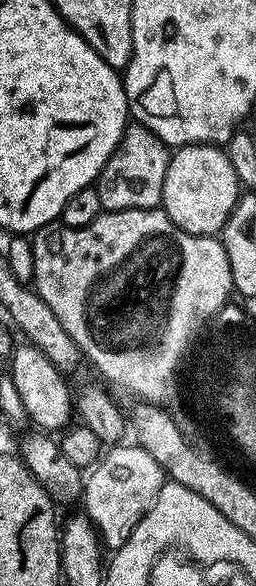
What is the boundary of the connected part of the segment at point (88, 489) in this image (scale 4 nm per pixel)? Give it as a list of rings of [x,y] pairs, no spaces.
[[[138,444],[127,445],[110,447],[86,475],[82,485],[84,513],[95,525],[102,545],[111,552],[122,548],[167,480],[163,468],[149,452]]]

